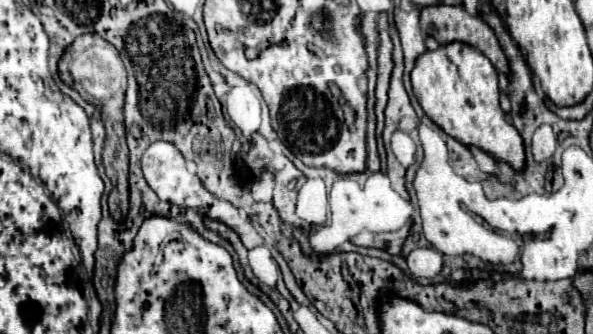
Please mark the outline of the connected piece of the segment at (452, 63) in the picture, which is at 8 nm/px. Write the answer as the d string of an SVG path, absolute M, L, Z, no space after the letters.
M460 41L438 45L434 51L424 51L416 59L410 77L420 107L440 129L460 143L470 143L482 151L494 153L514 169L524 167L522 137L504 119L500 109L498 73L478 49Z

